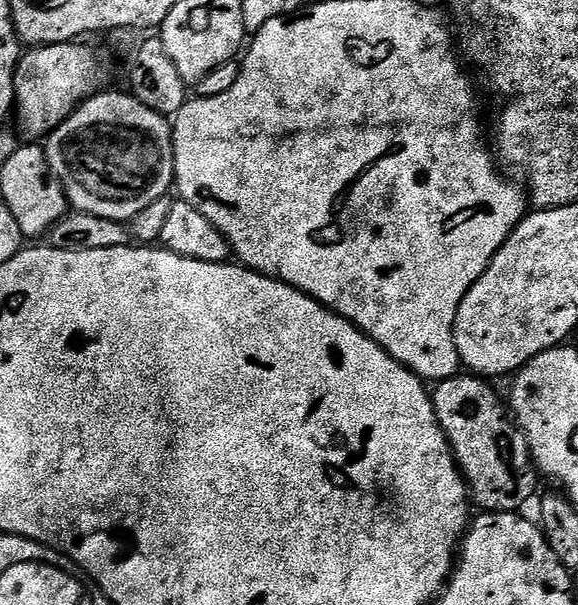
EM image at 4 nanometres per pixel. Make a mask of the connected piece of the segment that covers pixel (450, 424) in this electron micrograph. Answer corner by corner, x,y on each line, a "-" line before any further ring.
458,373
440,380
437,392
434,390
431,395
433,412
449,438
449,446
476,506
478,503
485,513
516,512
536,493
539,471
529,439
511,418
502,396
500,399
489,383
492,382
472,373

